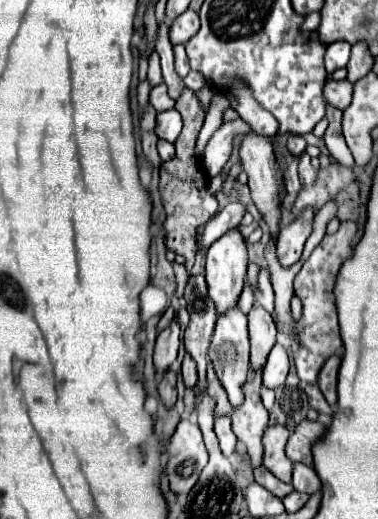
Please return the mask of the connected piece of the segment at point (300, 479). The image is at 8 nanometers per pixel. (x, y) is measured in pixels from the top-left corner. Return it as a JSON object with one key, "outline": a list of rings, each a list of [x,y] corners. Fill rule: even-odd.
{"outline":[[[294,463],[294,479],[292,479],[292,485],[296,491],[302,491],[302,493],[316,493],[320,491],[320,477],[316,475],[314,467],[308,467],[308,465],[302,465],[302,463]]]}

